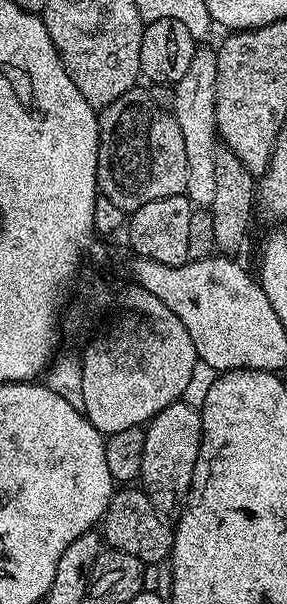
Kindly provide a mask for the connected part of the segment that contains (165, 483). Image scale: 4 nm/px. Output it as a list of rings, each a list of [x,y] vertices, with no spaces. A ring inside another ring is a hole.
[[[169,404],[158,416],[148,421],[139,484],[149,495],[149,501],[153,503],[157,512],[176,513],[184,505],[195,474],[195,462],[199,458],[200,445],[201,414],[190,404]]]

